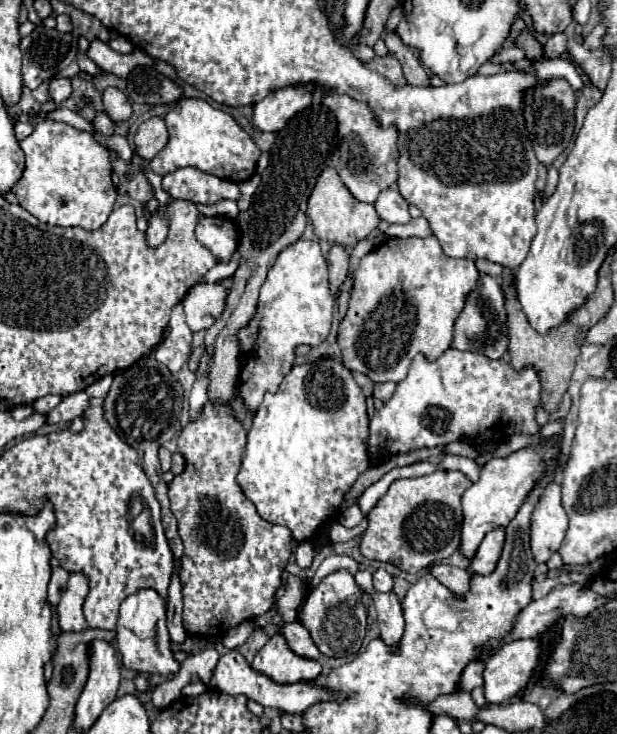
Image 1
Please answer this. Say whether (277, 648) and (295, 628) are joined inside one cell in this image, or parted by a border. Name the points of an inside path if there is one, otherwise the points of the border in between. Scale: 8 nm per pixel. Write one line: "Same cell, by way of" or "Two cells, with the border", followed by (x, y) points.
Two cells, with the border (282, 631), (286, 641), (289, 643), (290, 649), (294, 653), (302, 657), (318, 660)

